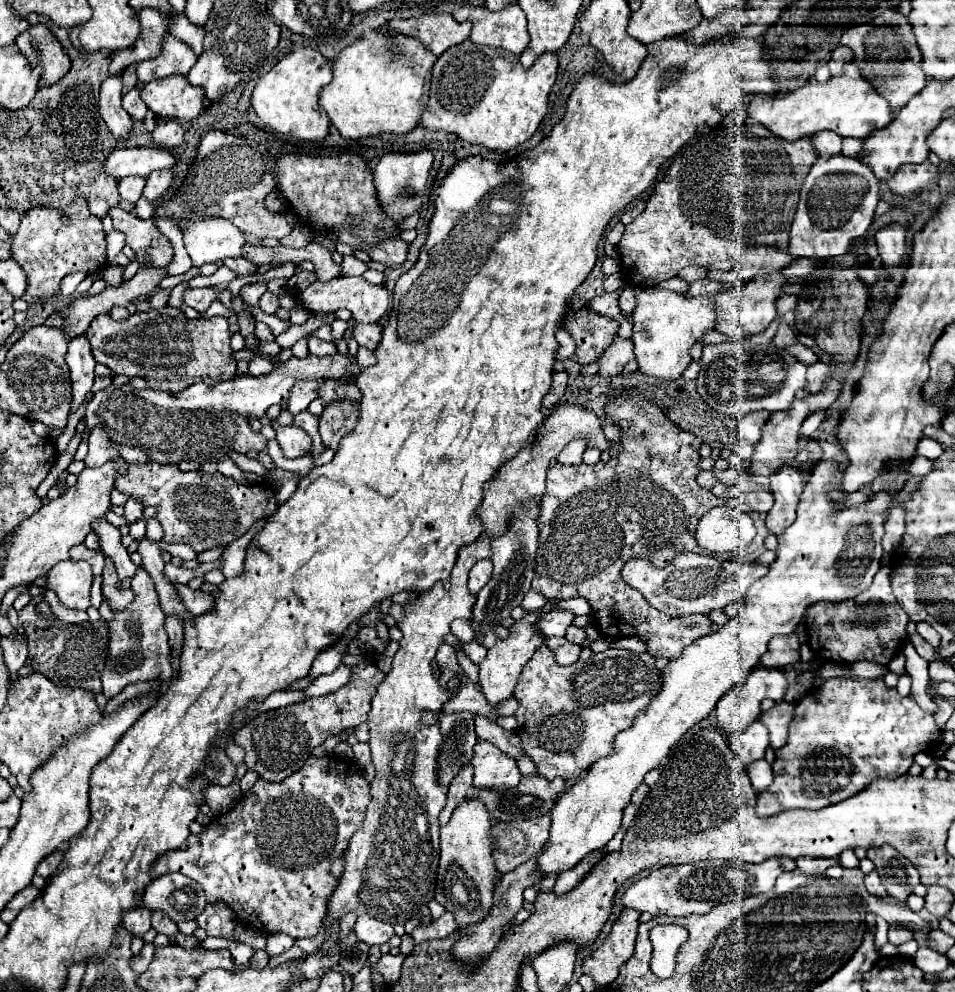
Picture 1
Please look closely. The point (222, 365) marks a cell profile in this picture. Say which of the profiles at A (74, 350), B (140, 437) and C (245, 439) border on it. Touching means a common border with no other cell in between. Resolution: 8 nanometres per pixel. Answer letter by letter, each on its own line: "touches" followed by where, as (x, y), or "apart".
A: touches (91, 349)
B: touches (192, 384)
C: apart

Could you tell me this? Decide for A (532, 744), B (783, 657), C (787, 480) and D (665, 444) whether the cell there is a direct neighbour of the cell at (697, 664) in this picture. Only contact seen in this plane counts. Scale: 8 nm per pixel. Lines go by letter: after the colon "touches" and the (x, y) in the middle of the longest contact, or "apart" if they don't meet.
A: touches (626, 728)
B: touches (769, 641)
C: touches (799, 501)
D: touches (691, 643)

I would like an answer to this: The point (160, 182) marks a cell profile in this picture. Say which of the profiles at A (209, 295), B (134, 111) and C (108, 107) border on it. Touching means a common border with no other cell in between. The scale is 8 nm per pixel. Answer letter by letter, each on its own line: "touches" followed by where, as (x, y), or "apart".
A: apart
B: apart
C: apart

